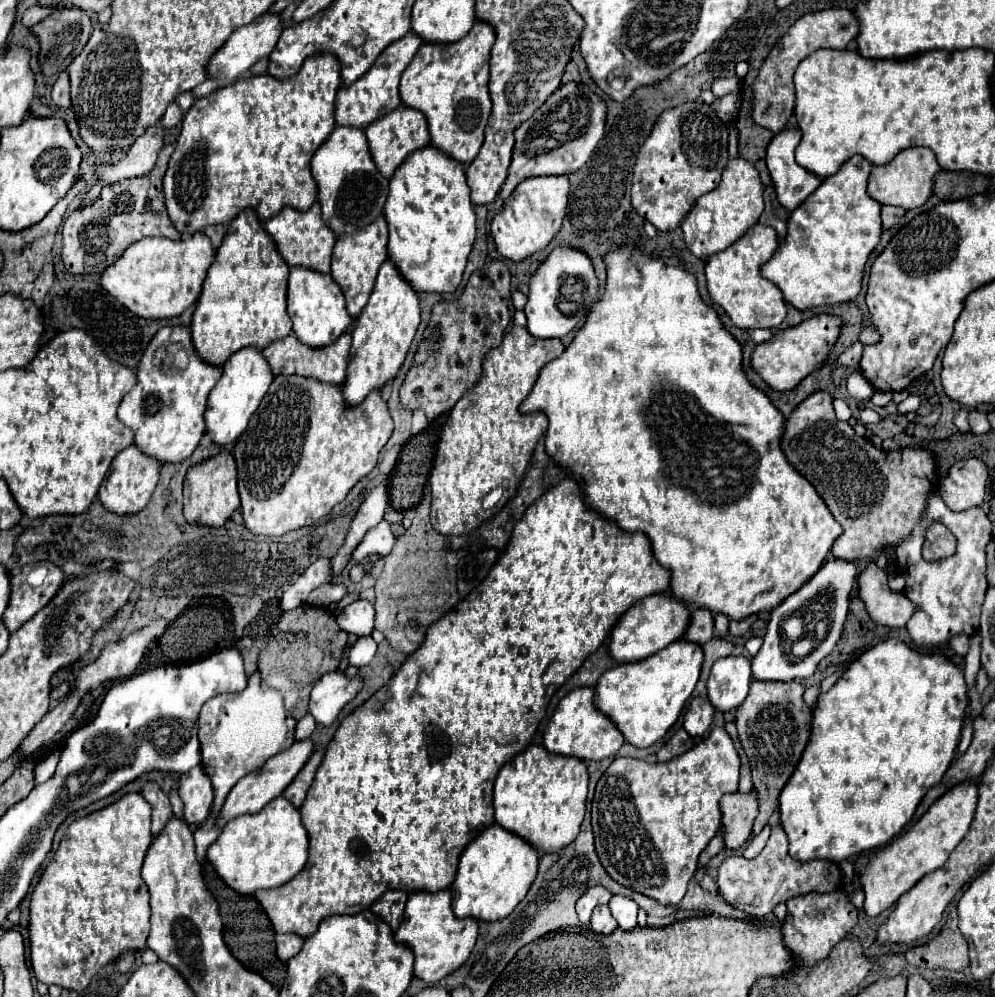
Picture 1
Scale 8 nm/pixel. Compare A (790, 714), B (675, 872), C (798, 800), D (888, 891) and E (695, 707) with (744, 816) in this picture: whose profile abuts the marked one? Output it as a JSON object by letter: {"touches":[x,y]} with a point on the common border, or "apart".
{"A":{"touches":[758,809]},"B":{"touches":[719,806]},"C":"apart","D":"apart","E":"apart"}

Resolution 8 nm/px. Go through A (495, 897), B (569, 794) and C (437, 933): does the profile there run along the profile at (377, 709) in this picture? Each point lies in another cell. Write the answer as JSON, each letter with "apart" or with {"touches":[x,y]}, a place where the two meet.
{"A":{"touches":[464,849]},"B":{"touches":[496,777]},"C":{"touches":[429,891]}}

